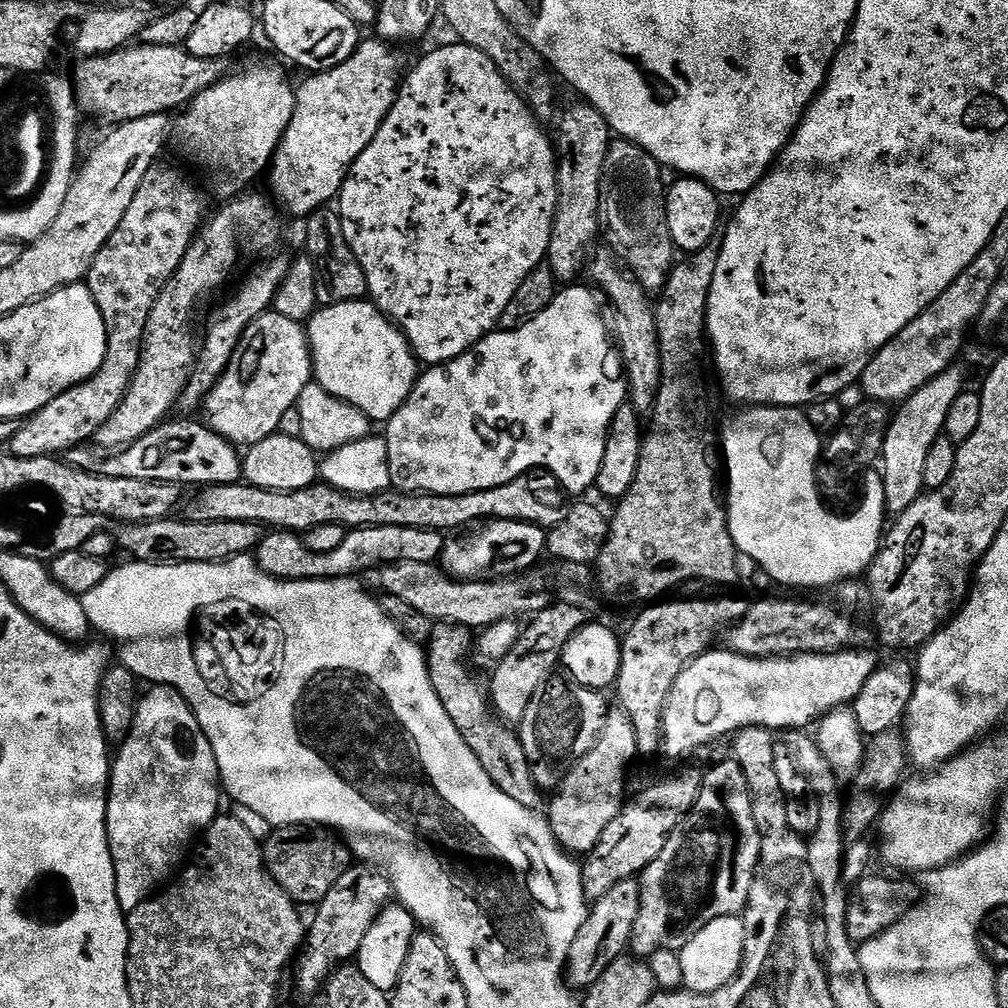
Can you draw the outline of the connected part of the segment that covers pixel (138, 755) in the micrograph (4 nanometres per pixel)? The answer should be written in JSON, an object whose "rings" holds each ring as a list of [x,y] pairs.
{"rings":[[[167,684],[149,687],[141,695],[134,726],[117,752],[120,753],[117,756],[115,753],[110,764],[108,844],[112,848],[118,902],[127,914],[142,906],[142,902],[151,900],[173,879],[174,873],[181,867],[180,859],[187,854],[192,839],[196,835],[197,839],[216,819],[222,785],[214,750],[198,718],[184,695]]]}

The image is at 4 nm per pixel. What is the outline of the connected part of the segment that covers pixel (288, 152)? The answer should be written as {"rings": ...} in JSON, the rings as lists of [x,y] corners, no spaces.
{"rings":[[[379,38],[371,39],[361,39],[355,54],[346,62],[334,66],[328,72],[309,75],[308,81],[301,88],[295,89],[296,105],[292,121],[290,126],[286,126],[270,165],[271,195],[285,213],[288,211],[292,216],[307,218],[319,208],[331,205],[339,197],[340,188],[351,172],[352,164],[360,157],[362,150],[366,150],[366,146],[374,142],[382,122],[392,109],[398,95],[398,85],[402,80],[402,71],[400,72],[396,65],[396,56],[391,52],[393,49]]]}

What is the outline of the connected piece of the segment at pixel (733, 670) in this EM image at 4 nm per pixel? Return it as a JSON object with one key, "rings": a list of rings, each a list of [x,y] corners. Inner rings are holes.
{"rings":[[[709,650],[695,657],[685,666],[677,681],[674,682],[673,688],[668,694],[668,700],[664,703],[664,716],[660,719],[660,734],[662,737],[662,752],[665,752],[672,760],[680,760],[683,756],[700,748],[703,744],[712,744],[715,740],[731,737],[740,731],[741,728],[766,728],[769,730],[804,730],[809,726],[808,723],[819,721],[821,717],[827,715],[836,709],[843,709],[851,705],[852,701],[862,694],[862,686],[866,686],[870,674],[878,667],[878,659],[872,652],[852,652],[853,650],[841,650],[838,652],[800,652],[797,656],[744,656],[741,652],[723,650],[724,652],[715,652]]]}

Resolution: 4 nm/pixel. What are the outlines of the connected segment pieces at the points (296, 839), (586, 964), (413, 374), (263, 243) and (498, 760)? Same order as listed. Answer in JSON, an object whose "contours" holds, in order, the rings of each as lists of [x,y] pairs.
{"contours":[[[[292,824],[289,828],[278,828],[269,833],[268,841],[265,839],[262,844],[264,866],[274,882],[278,882],[278,886],[282,886],[282,890],[286,890],[286,894],[297,905],[320,904],[322,898],[330,894],[334,882],[338,882],[338,878],[346,874],[353,863],[354,856],[349,845],[335,831],[323,826]]],[[[639,879],[623,880],[614,886],[614,890],[598,898],[588,909],[586,922],[582,922],[582,930],[578,930],[578,938],[574,938],[574,946],[570,946],[566,980],[573,989],[586,990],[614,962],[625,955],[626,949],[632,943],[634,922],[638,920],[640,909]]],[[[371,299],[351,300],[350,302],[338,302],[337,304],[326,304],[317,307],[315,314],[311,320],[307,321],[308,329],[308,345],[312,351],[312,374],[315,383],[322,386],[322,390],[326,390],[330,394],[334,394],[334,398],[342,398],[342,402],[350,402],[350,406],[358,406],[358,410],[362,410],[362,414],[366,414],[369,420],[373,422],[387,422],[390,417],[395,414],[406,402],[406,398],[410,398],[412,387],[416,385],[418,379],[418,361],[415,352],[413,352],[408,340],[403,332],[372,303]]],[[[252,191],[231,197],[225,203],[228,205],[201,227],[178,270],[174,270],[170,282],[158,294],[146,322],[144,346],[132,384],[118,410],[95,434],[95,443],[108,448],[104,450],[126,448],[169,419],[168,411],[179,405],[180,395],[186,390],[198,359],[198,340],[192,335],[196,332],[196,311],[200,304],[206,303],[227,282],[240,260],[243,244],[252,244],[254,251],[264,252],[279,242],[281,213],[277,205],[267,195]]],[[[437,623],[432,636],[426,643],[426,659],[430,682],[442,702],[446,706],[446,714],[450,714],[450,722],[458,726],[458,734],[466,738],[466,746],[474,750],[478,762],[482,762],[482,770],[490,774],[490,782],[502,790],[514,802],[522,802],[522,806],[533,810],[545,807],[545,793],[534,782],[534,774],[530,774],[530,762],[526,762],[526,750],[522,750],[519,735],[509,725],[501,722],[491,703],[490,692],[478,677],[472,676],[468,669],[468,655],[474,652],[473,629],[464,628],[460,624]]]]}

